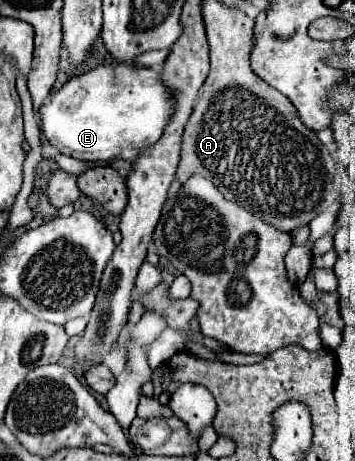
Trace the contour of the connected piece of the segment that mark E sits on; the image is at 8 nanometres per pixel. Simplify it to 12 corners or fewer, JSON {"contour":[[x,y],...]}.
{"contour":[[100,65],[40,109],[60,153],[148,149],[174,115],[154,69]]}

